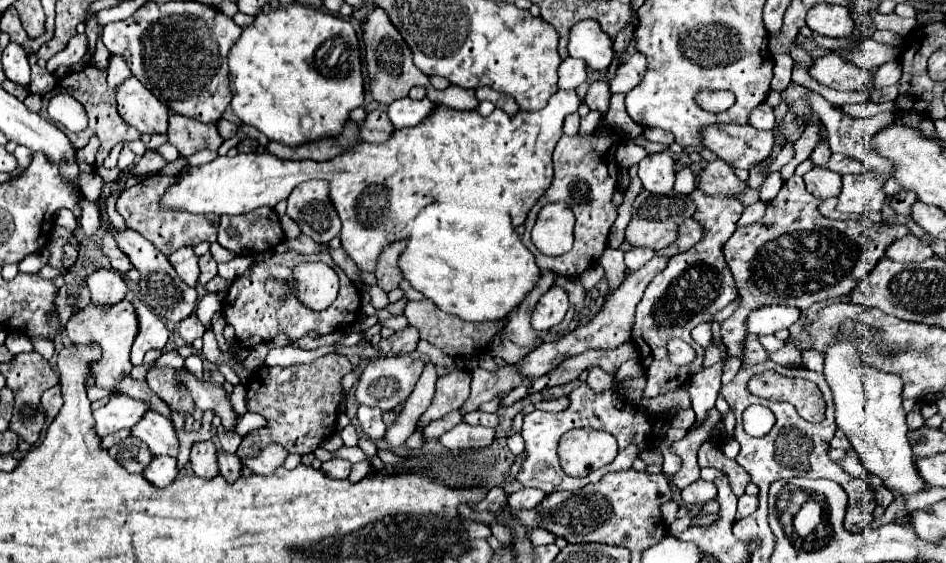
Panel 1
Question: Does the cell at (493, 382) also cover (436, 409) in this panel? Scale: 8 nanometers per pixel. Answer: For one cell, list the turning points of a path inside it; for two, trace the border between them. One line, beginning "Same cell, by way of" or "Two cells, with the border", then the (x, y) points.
Two cells, with the border (460, 410), (461, 407), (467, 402), (467, 399), (469, 398), (470, 382), (472, 381), (472, 375), (470, 371), (463, 368)

